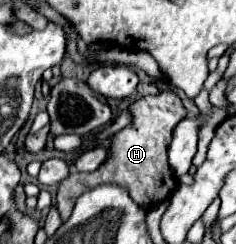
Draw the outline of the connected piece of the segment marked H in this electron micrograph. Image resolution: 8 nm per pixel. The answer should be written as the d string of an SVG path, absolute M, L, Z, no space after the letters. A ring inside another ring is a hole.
M161 91L157 95L141 97L135 103L131 103L129 113L131 113L133 121L125 129L115 133L111 147L109 147L109 157L105 159L105 163L101 163L101 167L91 173L69 175L59 185L57 211L63 221L67 221L71 217L73 205L79 195L101 183L121 183L121 187L129 187L133 201L145 211L167 201L173 195L173 191L177 189L177 179L167 161L167 147L171 143L171 133L173 133L175 125L179 121L183 121L187 115L187 109L183 107L181 99L171 91Z

